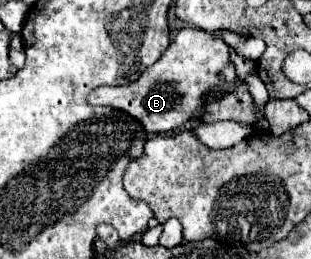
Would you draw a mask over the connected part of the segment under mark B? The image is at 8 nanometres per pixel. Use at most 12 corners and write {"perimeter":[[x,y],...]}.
{"perimeter":[[181,28],[135,82],[89,104],[149,134],[183,128],[237,82],[227,30]]}

